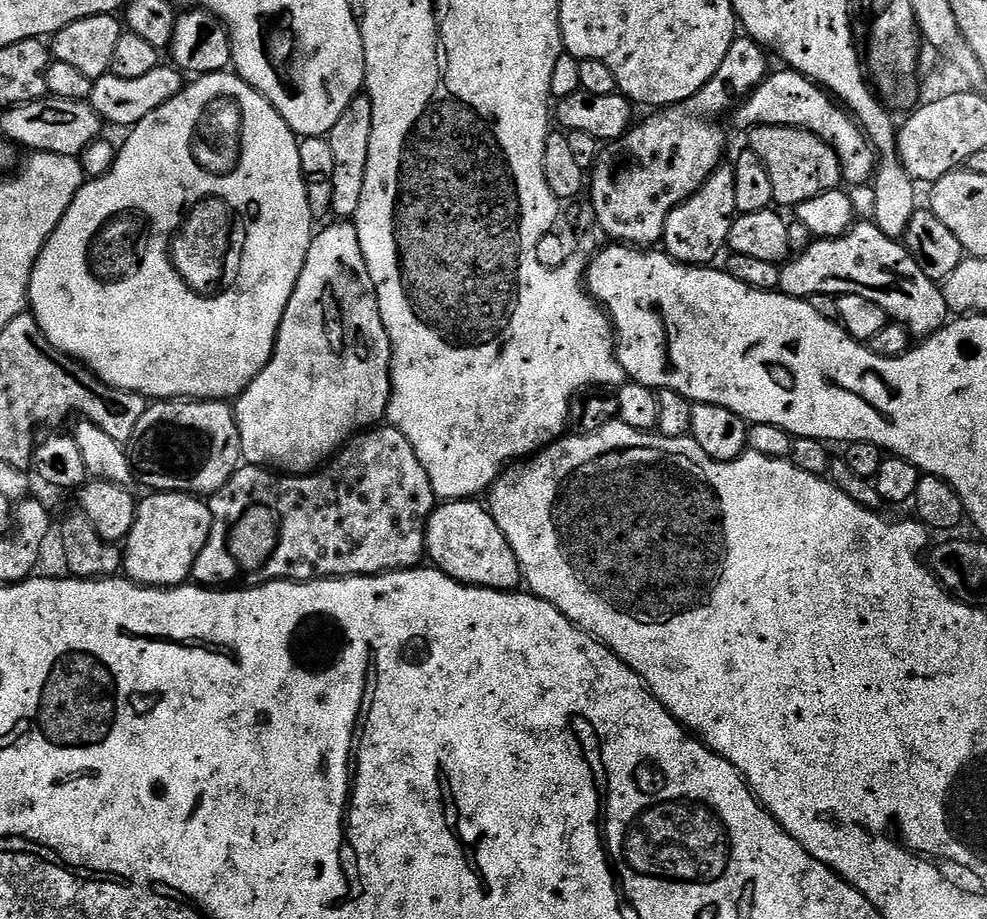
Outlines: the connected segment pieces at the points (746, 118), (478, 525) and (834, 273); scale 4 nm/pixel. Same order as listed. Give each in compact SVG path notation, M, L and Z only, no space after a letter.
M773 71L745 99L735 105L732 120L743 130L778 126L813 132L835 150L840 159L840 174L848 186L867 184L876 175L877 155L860 124L825 89L801 72Z
M475 499L449 500L433 510L426 525L426 556L441 572L473 588L510 592L522 584L520 562L506 534L494 522L491 511Z
M856 222L844 233L835 238L813 239L811 246L795 258L789 259L780 270L779 291L785 296L807 298L812 295L830 295L834 297L846 294L862 294L870 302L878 302L882 310L897 324L905 324L913 337L932 336L939 328L949 323L950 313L941 285L922 274L922 266L914 262L907 248L899 239L892 239L879 229L874 222Z

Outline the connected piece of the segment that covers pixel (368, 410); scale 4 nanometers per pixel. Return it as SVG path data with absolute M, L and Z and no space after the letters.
M352 222L332 223L336 224L330 225L329 228L322 229L321 232L319 229L319 231L317 231L312 237L312 245L310 246L310 250L306 254L306 262L302 266L302 274L298 278L294 294L290 298L290 302L288 303L288 305L286 306L286 310L284 311L284 317L282 318L280 329L278 330L278 334L276 335L276 348L274 349L274 351L272 351L270 362L258 374L258 378L254 378L254 382L250 382L250 386L245 392L240 395L240 397L235 401L234 404L234 411L236 413L236 425L238 426L238 434L240 435L241 457L243 457L243 459L247 461L249 465L259 466L269 470L275 470L281 474L311 474L317 471L317 469L319 469L321 465L323 465L325 462L331 461L333 457L335 457L336 453L339 452L340 449L343 448L344 445L347 444L353 436L365 430L371 429L373 426L379 425L381 421L383 421L385 417L387 417L388 403L390 402L390 398L392 397L392 343L390 342L390 338L386 334L386 326L382 322L382 314L380 313L380 307L378 306L378 298L376 297L376 283L374 283L374 281L370 278L368 263L366 262L366 258L362 254L362 246L358 242L356 225Z

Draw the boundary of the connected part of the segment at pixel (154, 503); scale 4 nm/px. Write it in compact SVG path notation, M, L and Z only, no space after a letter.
M149 491L145 500L141 499L136 506L134 526L128 539L123 541L124 563L122 572L127 579L145 588L179 588L189 583L194 562L202 554L202 546L210 538L212 529L212 509L207 499L194 496L190 492L154 492Z

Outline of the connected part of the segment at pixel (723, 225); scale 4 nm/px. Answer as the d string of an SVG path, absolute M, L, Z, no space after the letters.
M721 166L706 178L706 182L686 202L679 204L666 218L666 230L662 241L663 251L683 264L708 266L720 251L728 248L728 235L737 215L734 202L734 170Z

